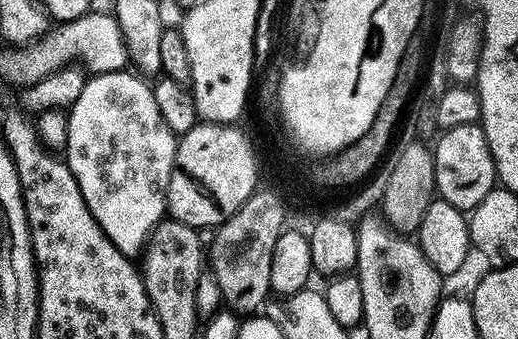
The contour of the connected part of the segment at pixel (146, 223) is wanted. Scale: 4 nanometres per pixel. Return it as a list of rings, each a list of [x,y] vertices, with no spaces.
[[[122,72],[120,74],[98,74],[90,77],[87,88],[83,88],[83,96],[81,96],[73,108],[68,111],[69,116],[69,148],[67,151],[67,161],[71,172],[75,176],[75,180],[79,180],[79,188],[83,192],[83,200],[87,200],[87,208],[91,208],[91,216],[95,216],[95,220],[99,224],[99,228],[103,228],[103,232],[111,240],[111,244],[115,244],[115,248],[119,248],[119,252],[123,252],[125,258],[134,260],[140,259],[145,253],[145,248],[149,244],[149,239],[153,233],[157,231],[157,225],[166,221],[167,203],[165,194],[169,190],[170,173],[177,169],[177,143],[178,135],[174,134],[167,122],[163,118],[163,114],[159,110],[154,94],[154,87],[145,83],[148,82],[144,77],[138,76],[136,73]]]

